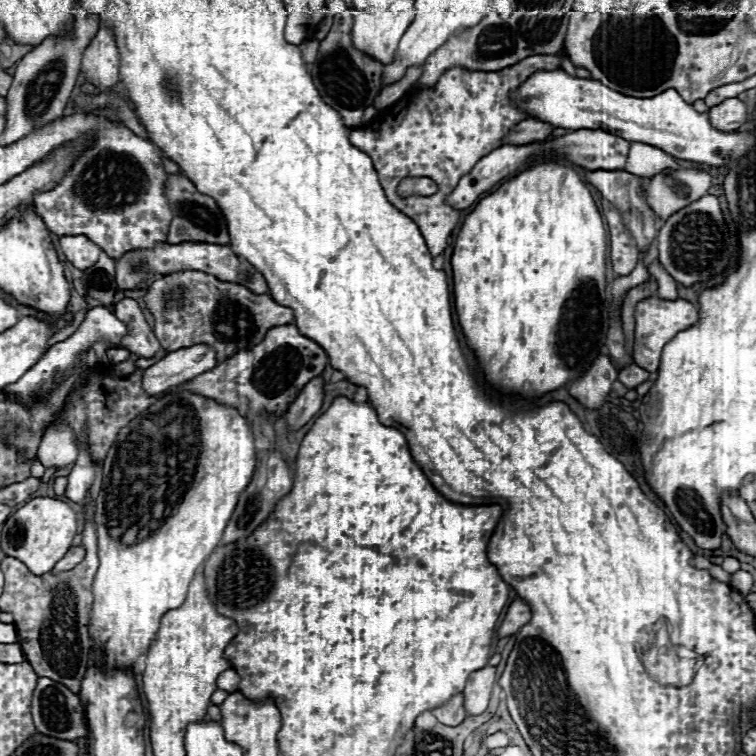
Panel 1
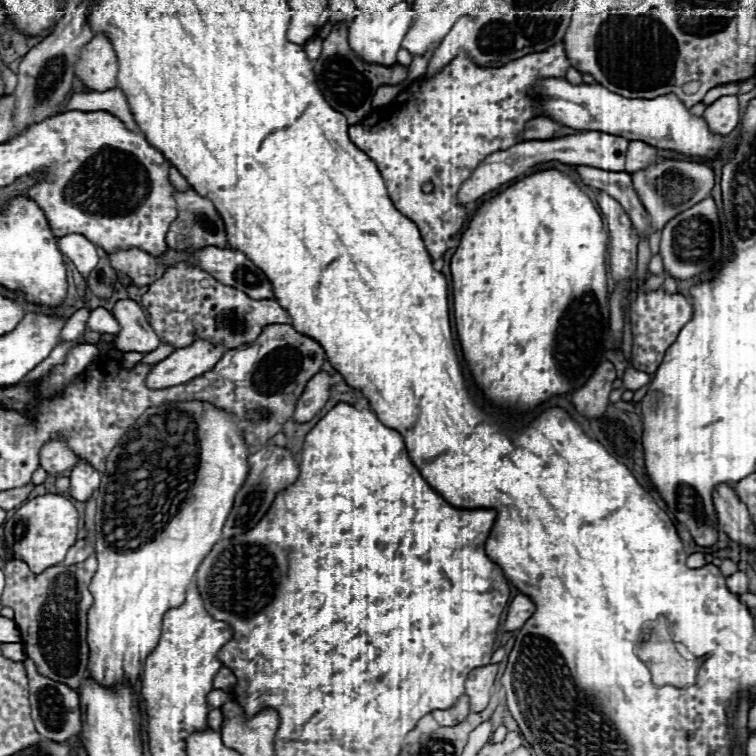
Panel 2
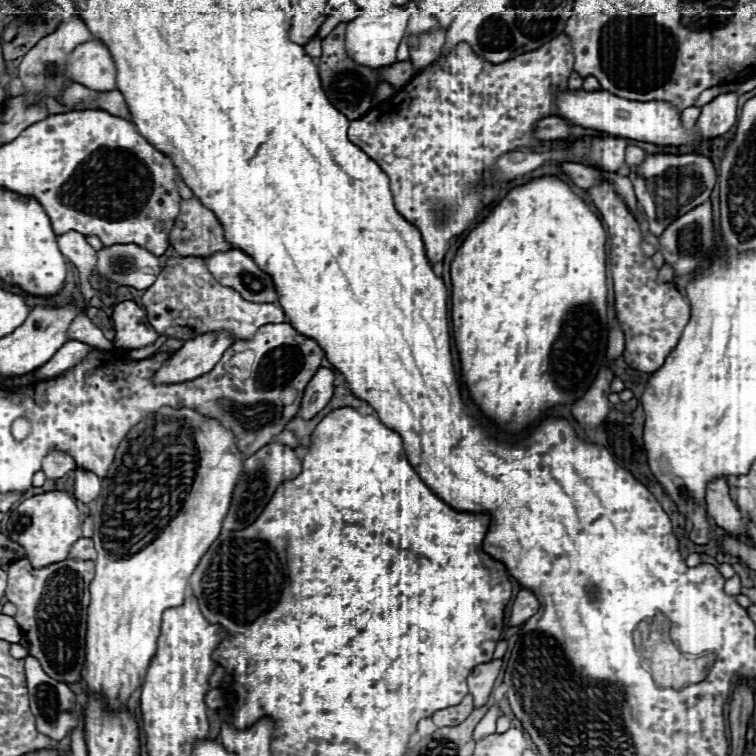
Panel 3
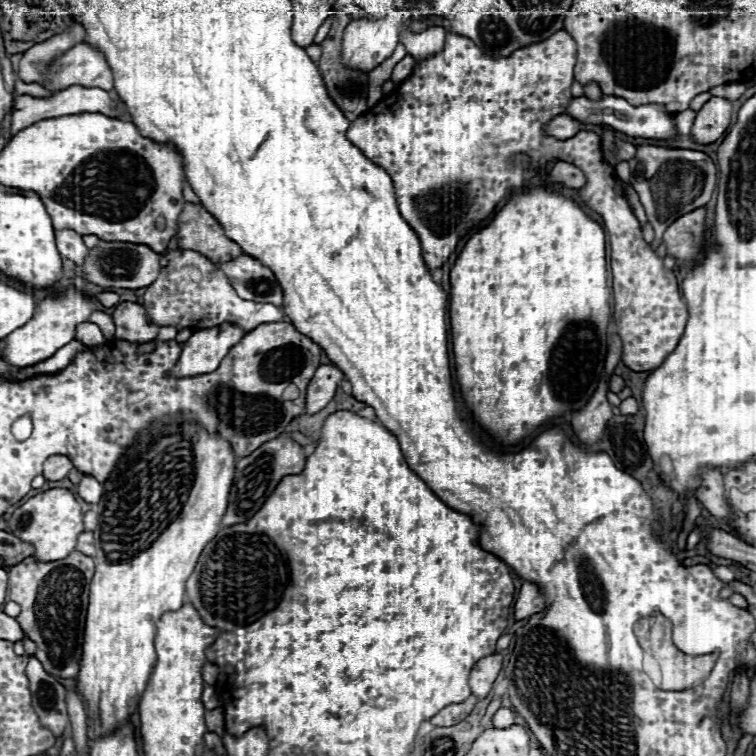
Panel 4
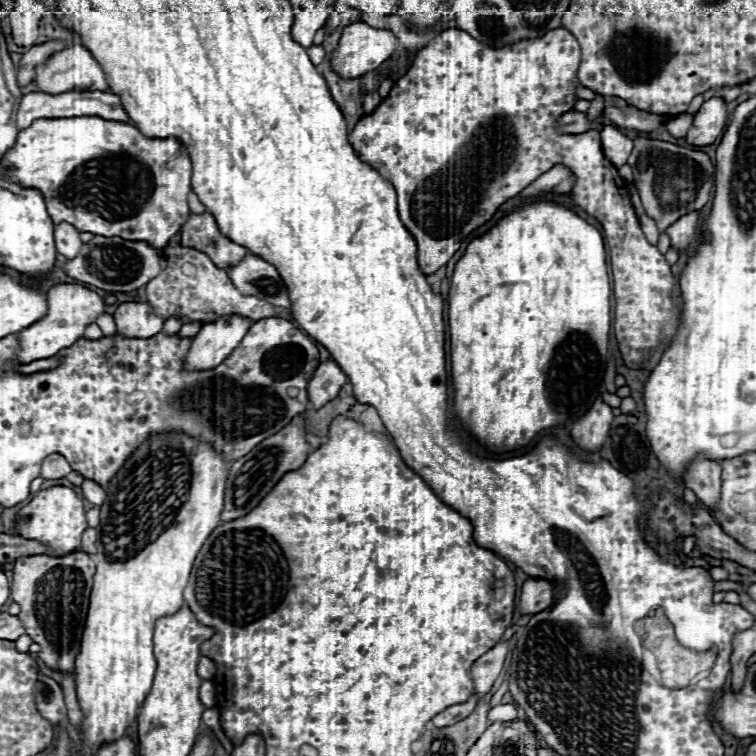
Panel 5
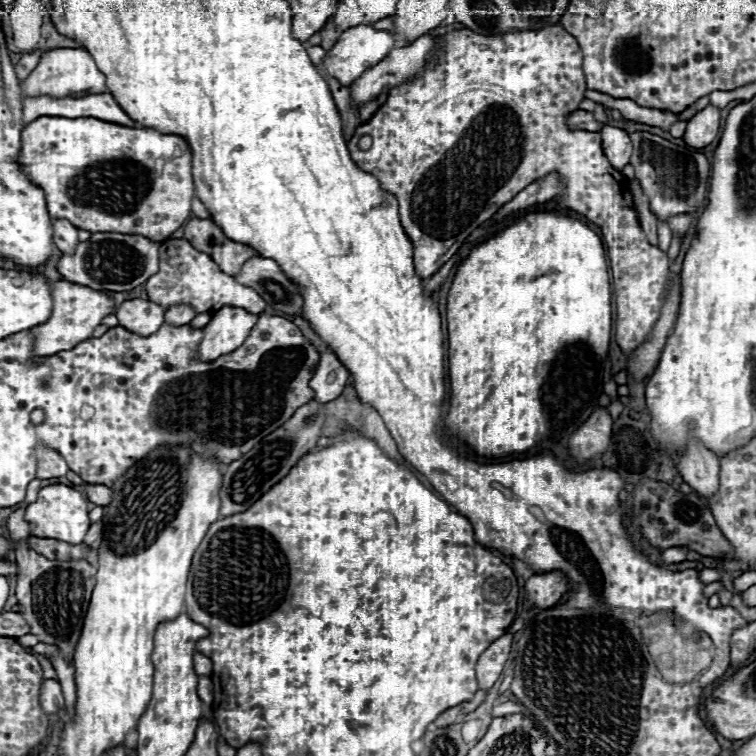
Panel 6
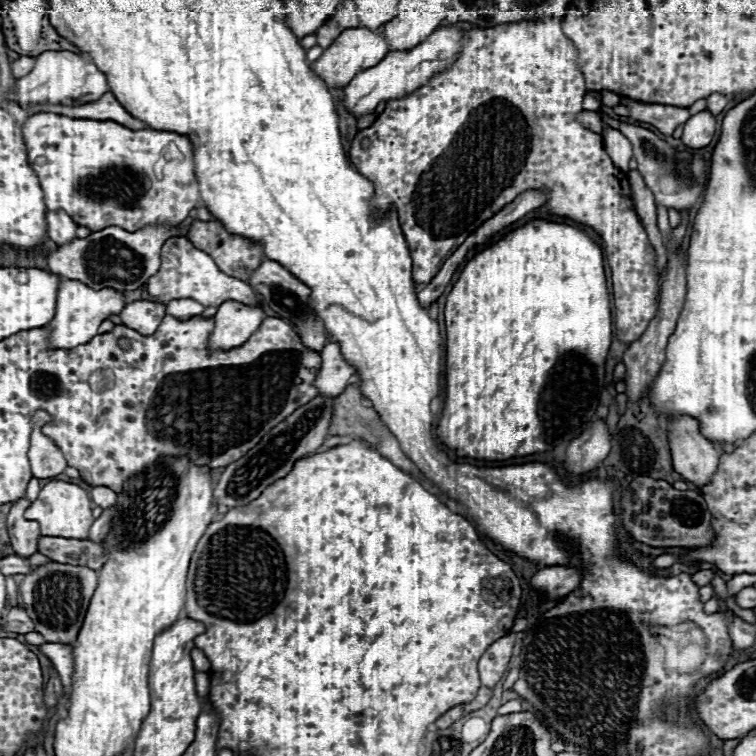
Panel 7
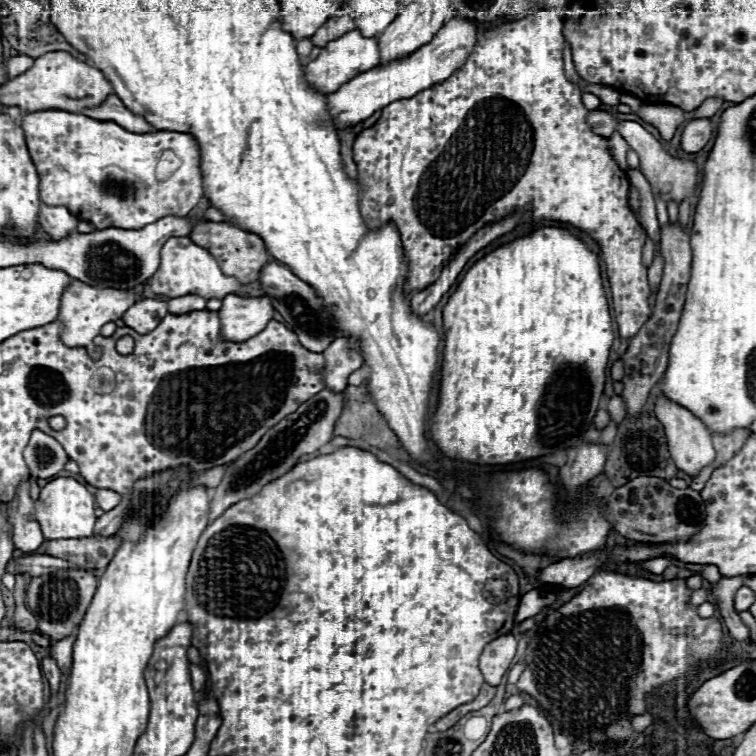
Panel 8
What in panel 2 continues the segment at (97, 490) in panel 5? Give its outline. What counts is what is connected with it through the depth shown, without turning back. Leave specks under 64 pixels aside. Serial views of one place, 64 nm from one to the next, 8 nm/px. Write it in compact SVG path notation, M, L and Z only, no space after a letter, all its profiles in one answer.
M80 460L70 474L70 496L74 500L86 502L98 486L100 486L100 474L86 460Z

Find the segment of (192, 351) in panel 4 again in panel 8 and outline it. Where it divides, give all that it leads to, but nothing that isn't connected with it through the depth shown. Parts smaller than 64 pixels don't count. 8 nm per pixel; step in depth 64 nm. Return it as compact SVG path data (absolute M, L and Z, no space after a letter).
M226 296L222 300L220 314L220 336L228 342L244 342L250 336L256 336L272 320L274 308L268 296L260 298L240 298Z

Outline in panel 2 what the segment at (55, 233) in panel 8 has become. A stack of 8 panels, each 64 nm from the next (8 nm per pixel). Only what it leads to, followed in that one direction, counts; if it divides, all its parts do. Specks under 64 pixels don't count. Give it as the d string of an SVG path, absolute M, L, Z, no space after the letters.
M68 234L58 238L58 248L64 256L68 256L80 274L88 274L98 264L98 252L96 246L86 240L82 234Z

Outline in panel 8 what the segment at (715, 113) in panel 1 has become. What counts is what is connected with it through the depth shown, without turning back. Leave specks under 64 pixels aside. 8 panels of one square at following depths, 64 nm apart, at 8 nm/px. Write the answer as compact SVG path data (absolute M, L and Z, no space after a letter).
M694 118L684 126L680 144L684 152L698 152L708 144L710 138L712 138L710 118Z

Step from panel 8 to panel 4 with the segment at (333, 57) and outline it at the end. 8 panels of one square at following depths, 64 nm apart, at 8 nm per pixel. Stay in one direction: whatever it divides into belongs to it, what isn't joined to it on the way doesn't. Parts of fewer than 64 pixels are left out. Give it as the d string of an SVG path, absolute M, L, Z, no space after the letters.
M390 10L386 16L368 20L366 16L360 20L352 20L342 38L342 60L350 64L350 68L366 68L366 72L380 66L384 60L388 60L394 54L394 48L400 42L400 32L404 28L404 22L412 16L410 10Z

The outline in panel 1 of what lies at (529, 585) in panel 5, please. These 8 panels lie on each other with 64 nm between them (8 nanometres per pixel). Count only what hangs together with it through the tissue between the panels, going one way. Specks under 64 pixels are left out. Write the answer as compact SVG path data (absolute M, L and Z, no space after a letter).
M514 600L506 612L506 618L502 620L500 628L498 628L498 638L506 638L512 636L514 632L518 632L524 624L530 622L530 608L526 602L522 600Z

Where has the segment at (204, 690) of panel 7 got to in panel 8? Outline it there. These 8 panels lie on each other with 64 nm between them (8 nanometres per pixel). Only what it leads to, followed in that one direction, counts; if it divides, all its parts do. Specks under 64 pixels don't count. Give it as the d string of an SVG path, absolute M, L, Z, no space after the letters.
M196 664L190 666L190 672L192 672L192 686L194 686L194 690L196 692L204 692L204 688L206 688L206 672L200 666L196 666Z

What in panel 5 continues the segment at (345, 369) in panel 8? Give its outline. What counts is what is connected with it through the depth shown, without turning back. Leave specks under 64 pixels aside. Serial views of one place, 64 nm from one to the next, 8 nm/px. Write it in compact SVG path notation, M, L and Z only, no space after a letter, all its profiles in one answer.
M334 360L320 364L314 372L314 378L308 384L308 398L312 410L318 410L326 406L330 400L334 400L344 382L348 382L348 376L338 368Z

